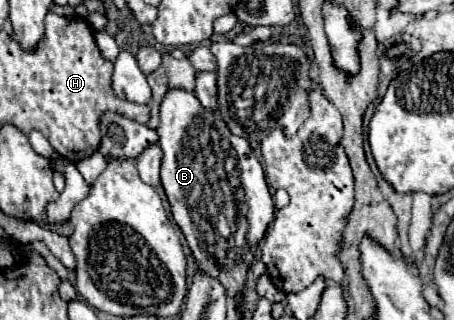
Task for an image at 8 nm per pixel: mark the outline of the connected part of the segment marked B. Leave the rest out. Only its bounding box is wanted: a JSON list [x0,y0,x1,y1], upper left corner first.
[157,90,273,296]

